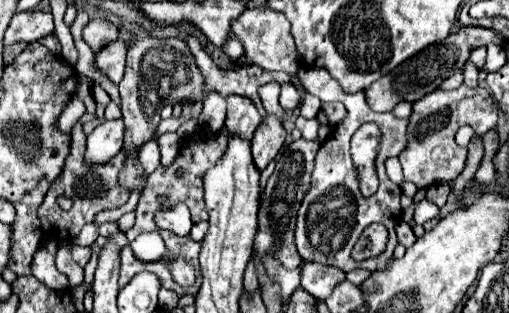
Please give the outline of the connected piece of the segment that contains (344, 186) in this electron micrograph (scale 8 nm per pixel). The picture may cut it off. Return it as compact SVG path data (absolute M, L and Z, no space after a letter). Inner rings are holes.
M300 68L298 80L306 92L310 92L314 96L332 96L336 102L342 102L346 106L346 118L336 126L336 130L330 134L330 138L326 138L326 142L320 146L320 150L316 154L316 166L312 172L312 188L304 196L298 216L296 216L294 238L296 238L298 254L304 260L322 262L322 264L340 268L344 272L356 270L356 268L360 268L360 264L350 258L352 246L356 244L356 240L360 238L360 232L368 224L380 222L388 228L390 240L388 240L386 252L378 258L386 258L390 262L394 248L398 244L394 226L400 222L400 216L402 216L402 208L400 208L402 188L398 184L390 182L390 178L386 176L384 162L386 162L386 158L398 156L406 148L408 120L398 120L392 112L386 112L386 114L374 112L366 104L364 92L356 92L356 94L344 92L340 88L340 84L328 72L324 72L324 68ZM366 122L374 122L374 124L378 124L378 128L384 128L384 144L380 144L378 156L376 156L376 174L380 180L380 188L374 196L368 196L368 198L364 198L360 194L358 174L356 174L356 168L352 164L352 156L350 156L350 138Z

